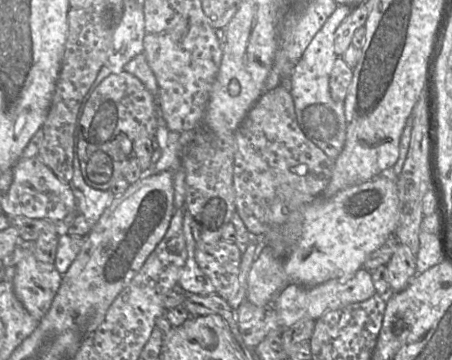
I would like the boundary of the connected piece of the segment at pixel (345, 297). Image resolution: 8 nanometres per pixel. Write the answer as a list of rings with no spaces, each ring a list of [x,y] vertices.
[[[361,268],[349,277],[332,279],[312,287],[289,283],[277,294],[275,308],[279,325],[284,329],[303,319],[315,321],[328,311],[365,301],[375,294],[376,290],[372,282],[371,272]]]

